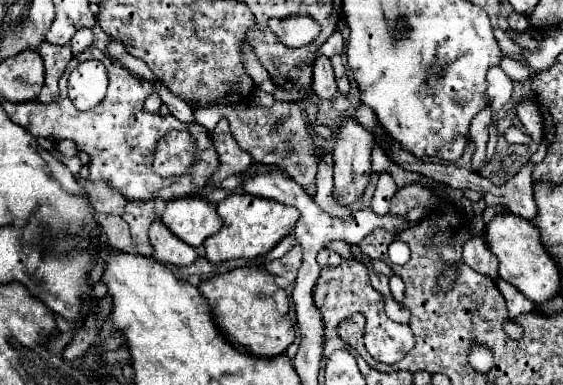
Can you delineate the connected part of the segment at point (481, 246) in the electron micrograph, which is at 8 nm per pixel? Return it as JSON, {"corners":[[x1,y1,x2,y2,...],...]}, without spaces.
{"corners":[[473,236,463,246,463,262,469,264,473,270,491,276,493,280,499,278,497,274,497,256,489,250,483,236]]}

